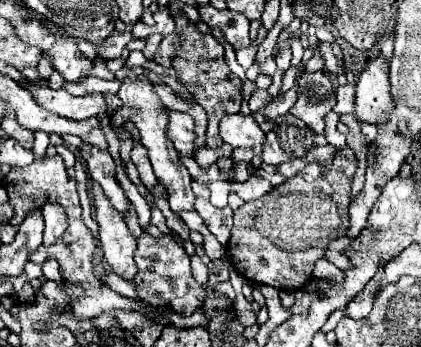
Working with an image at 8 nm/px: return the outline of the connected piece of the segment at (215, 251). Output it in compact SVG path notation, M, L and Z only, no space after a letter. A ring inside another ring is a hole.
M200 228L200 234L204 236L204 250L208 254L211 261L220 259L225 252L225 247L216 240L216 236L212 232L208 232L206 228Z

